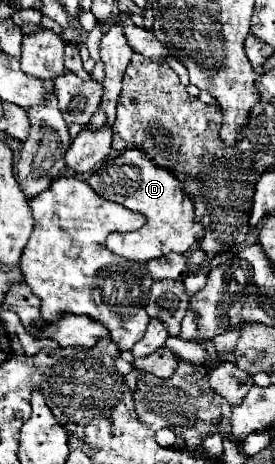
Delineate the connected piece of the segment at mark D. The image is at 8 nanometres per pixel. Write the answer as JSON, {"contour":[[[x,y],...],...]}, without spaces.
{"contour":[[[136,148],[126,150],[116,158],[108,158],[106,166],[94,170],[94,174],[88,178],[88,184],[102,198],[118,202],[128,210],[136,210],[148,218],[148,224],[144,224],[144,228],[136,232],[108,236],[106,246],[116,256],[146,262],[168,252],[186,254],[204,236],[204,226],[200,222],[194,222],[194,204],[182,190],[182,180],[172,176],[172,172],[168,172],[166,168],[154,164],[154,160],[138,152]]]}

